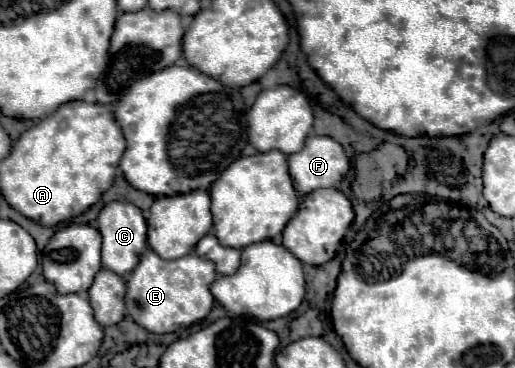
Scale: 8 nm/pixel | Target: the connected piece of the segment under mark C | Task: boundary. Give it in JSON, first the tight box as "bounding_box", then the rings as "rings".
{"bounding_box":[97,200,147,276],"rings":[[[119,200],[109,202],[99,212],[97,228],[103,236],[103,252],[101,252],[103,266],[113,270],[119,276],[129,274],[137,266],[139,256],[147,246],[147,222],[145,222],[141,210],[131,202],[119,202]]]}

